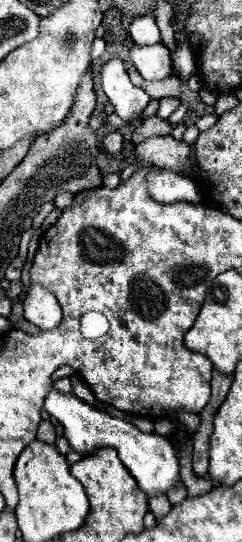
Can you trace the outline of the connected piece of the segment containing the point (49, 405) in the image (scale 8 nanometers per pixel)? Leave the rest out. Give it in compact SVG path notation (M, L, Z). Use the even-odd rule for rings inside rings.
M51 389L51 393L45 399L45 411L53 415L65 427L65 437L69 439L75 451L89 455L91 451L97 451L99 447L115 447L119 451L119 459L137 479L139 487L143 489L147 497L157 495L157 493L167 493L171 487L177 485L179 463L177 463L175 449L169 443L169 439L157 433L141 433L133 423L111 417L109 413L93 409L91 405L83 403L75 395L63 395L55 389Z

